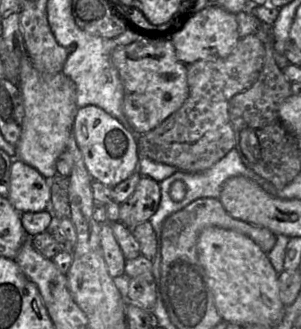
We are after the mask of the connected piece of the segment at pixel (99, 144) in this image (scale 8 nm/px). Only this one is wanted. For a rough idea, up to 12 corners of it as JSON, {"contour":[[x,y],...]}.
{"contour":[[95,105],[73,134],[93,181],[110,188],[138,169],[137,140]]}

